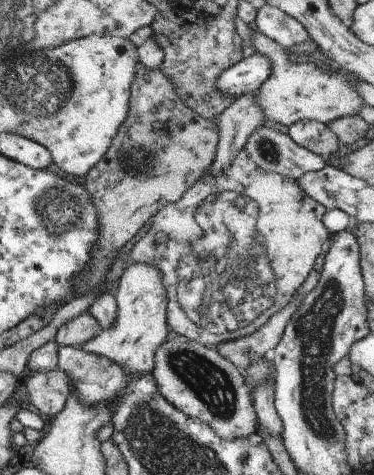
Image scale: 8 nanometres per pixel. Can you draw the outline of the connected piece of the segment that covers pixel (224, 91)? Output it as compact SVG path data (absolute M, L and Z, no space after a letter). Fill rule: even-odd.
M256 52L221 72L214 80L214 86L216 92L234 100L241 95L256 92L269 73L269 61Z

